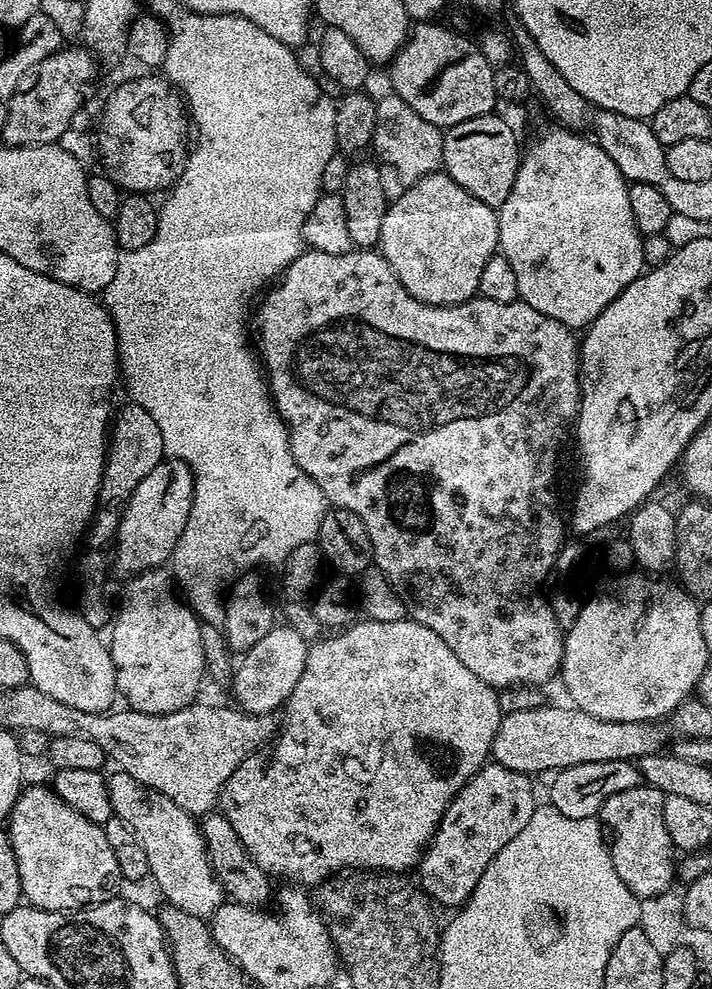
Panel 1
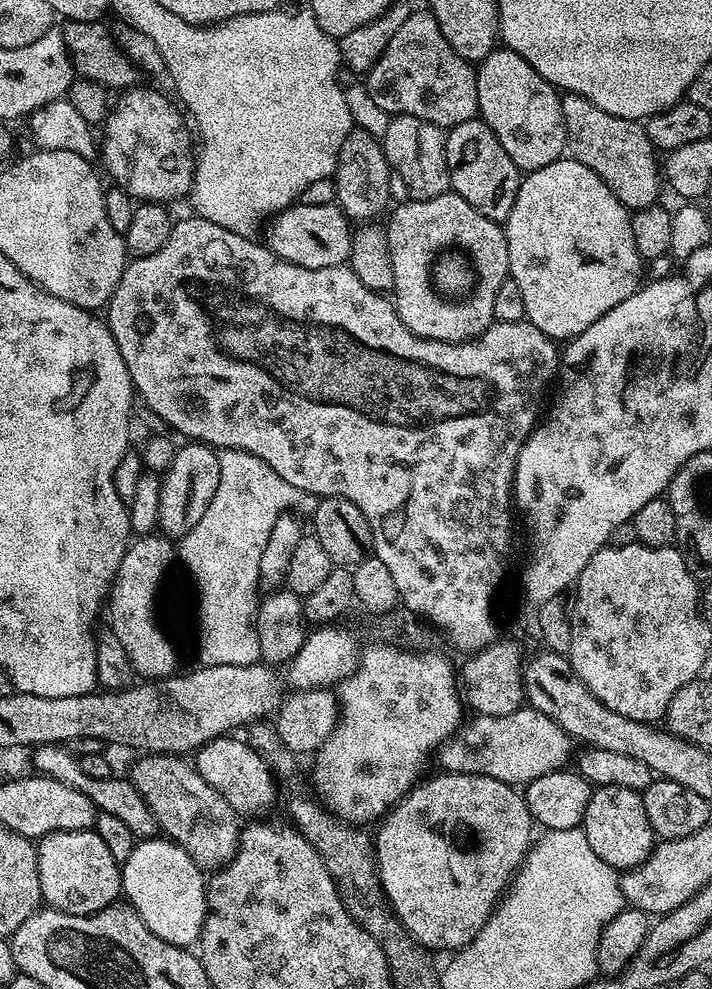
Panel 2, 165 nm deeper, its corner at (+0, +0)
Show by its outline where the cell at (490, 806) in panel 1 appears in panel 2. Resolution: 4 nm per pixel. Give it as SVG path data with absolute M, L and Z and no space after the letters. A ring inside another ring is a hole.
M453 772L439 775L433 780L425 779L417 783L388 815L379 821L380 829L377 830L376 836L374 832L374 855L388 905L402 922L404 929L424 948L445 948L448 954L452 954L465 948L497 911L506 889L513 883L520 865L524 863L524 855L533 843L534 821L528 812L525 797L511 784L474 774ZM458 820L468 820L472 830L482 832L484 844L478 852L466 854L452 846L448 832L452 832L452 826Z

